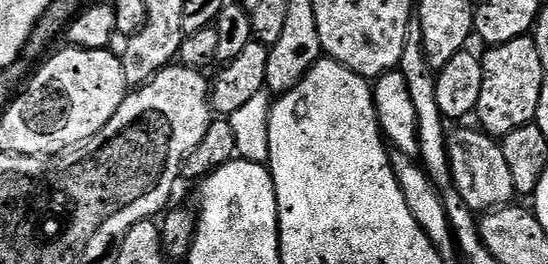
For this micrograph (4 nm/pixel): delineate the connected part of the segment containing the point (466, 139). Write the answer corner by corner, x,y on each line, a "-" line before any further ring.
462,127
459,131
451,130
446,137
446,148
450,158
450,172
454,177
454,187
460,197
476,213
485,213
513,204
516,199
512,172
502,152
502,144
481,129
473,131

